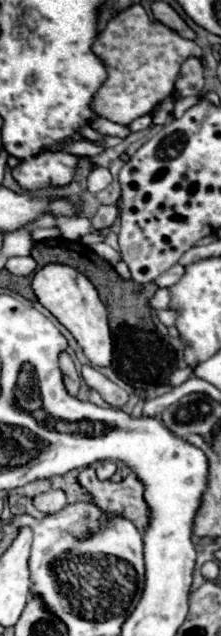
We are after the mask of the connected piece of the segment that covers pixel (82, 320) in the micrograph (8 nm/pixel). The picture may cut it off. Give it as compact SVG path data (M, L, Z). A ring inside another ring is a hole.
M45 264L41 270L35 272L31 288L37 300L73 334L73 338L83 348L91 364L109 366L109 360L113 356L113 344L111 344L111 332L107 324L107 308L99 300L97 290L91 284L91 280L71 266Z

